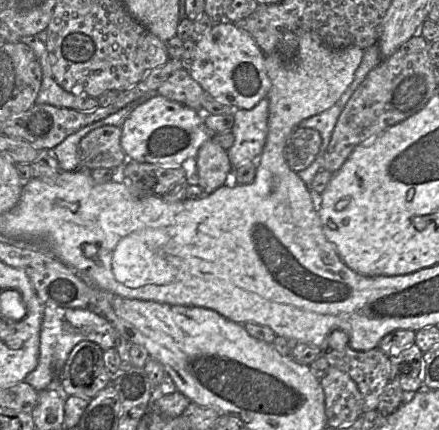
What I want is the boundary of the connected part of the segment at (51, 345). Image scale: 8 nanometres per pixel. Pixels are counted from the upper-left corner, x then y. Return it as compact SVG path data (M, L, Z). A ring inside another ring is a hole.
M44 306L40 332L38 364L23 380L38 392L47 388L59 388L60 374L72 349L82 341L91 341L103 351L113 348L116 330L101 314L84 308Z

